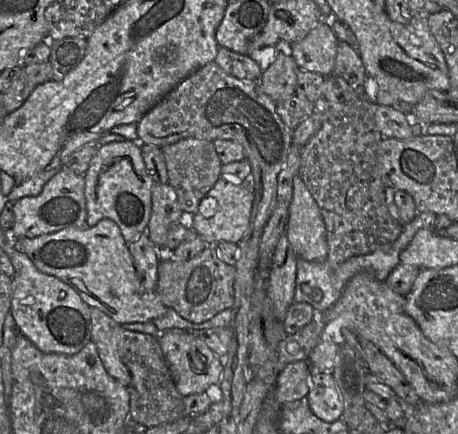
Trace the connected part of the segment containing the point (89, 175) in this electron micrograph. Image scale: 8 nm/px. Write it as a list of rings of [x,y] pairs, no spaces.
[[[124,140],[99,145],[84,173],[88,226],[96,225],[103,218],[111,219],[120,228],[127,244],[137,241],[146,231],[152,211],[151,188],[154,181],[145,167],[142,144]]]

